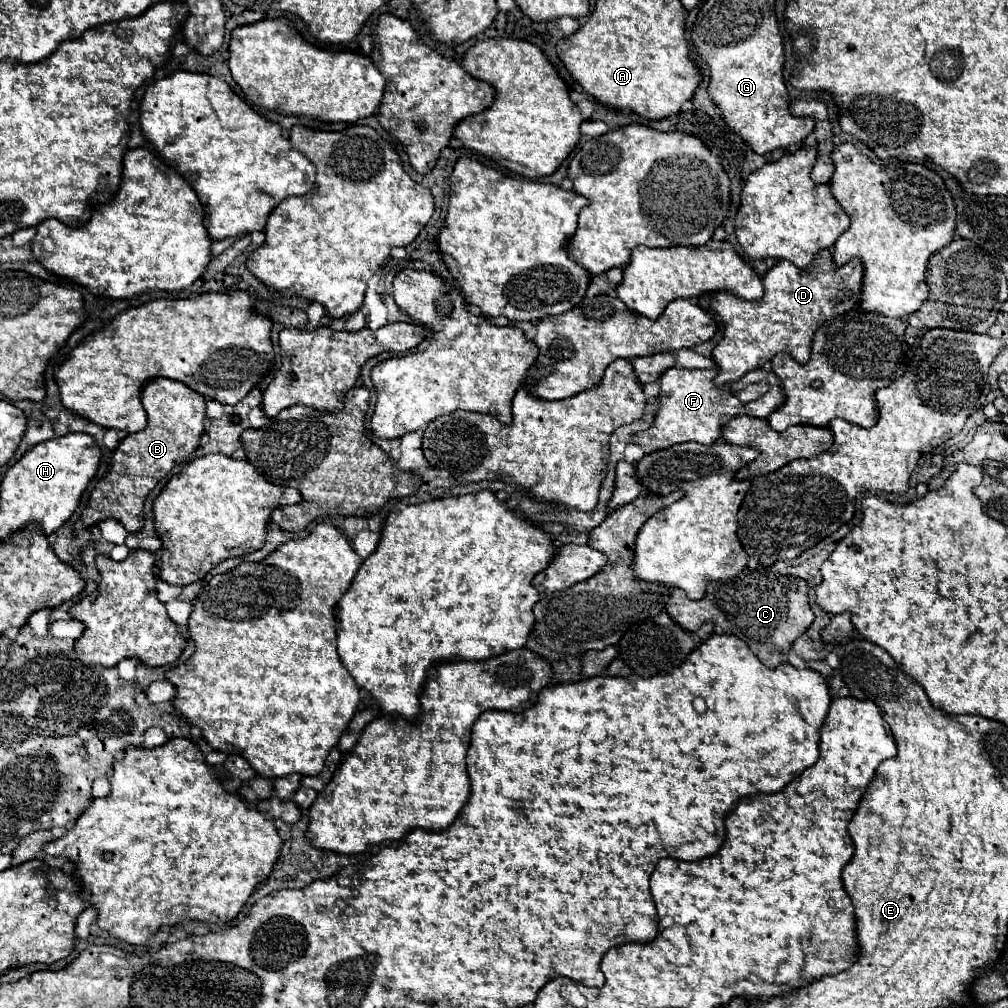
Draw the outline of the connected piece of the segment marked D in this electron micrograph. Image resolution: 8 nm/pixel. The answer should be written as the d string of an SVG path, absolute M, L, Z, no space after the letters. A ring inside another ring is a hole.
M822 249L816 259L812 261L812 265L808 269L798 269L794 263L790 261L778 261L762 279L764 283L764 295L756 301L744 301L738 299L736 295L728 293L728 291L718 291L712 295L710 307L714 309L714 313L722 319L724 323L724 337L722 341L716 345L716 349L712 351L712 357L716 359L718 365L718 377L714 379L714 383L718 387L726 385L726 383L734 383L738 379L742 379L748 371L752 369L760 369L766 363L772 361L772 357L780 351L790 353L796 361L806 363L810 359L810 351L812 351L812 337L816 333L816 329L824 323L830 321L832 317L838 317L840 313L846 313L850 309L856 309L860 305L860 287L862 287L862 277L864 277L864 267L860 259L852 259L846 265L838 267L832 261L832 253L828 249Z

